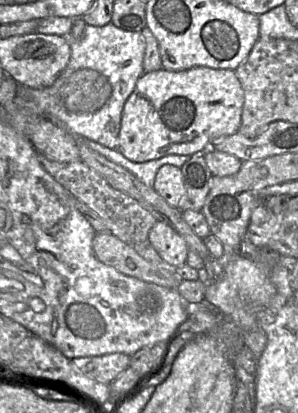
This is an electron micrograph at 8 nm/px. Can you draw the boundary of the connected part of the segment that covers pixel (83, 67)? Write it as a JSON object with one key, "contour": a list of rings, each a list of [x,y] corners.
{"contour":[[[111,22],[103,26],[86,24],[82,39],[73,40],[70,36],[67,36],[67,38],[71,49],[67,66],[52,85],[42,89],[27,89],[26,100],[20,101],[26,110],[27,124],[31,116],[44,116],[57,125],[63,125],[72,135],[90,139],[86,143],[92,150],[123,166],[149,187],[153,187],[156,173],[163,165],[172,164],[181,167],[190,156],[167,155],[138,163],[127,159],[116,149],[119,146],[119,132],[124,104],[132,93],[137,80],[144,73],[145,38],[142,33],[122,30]]]}

